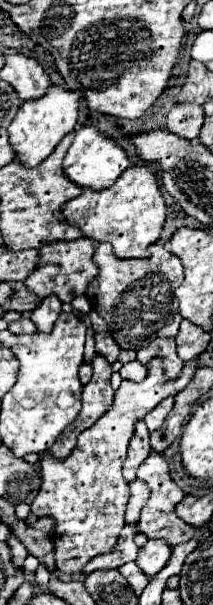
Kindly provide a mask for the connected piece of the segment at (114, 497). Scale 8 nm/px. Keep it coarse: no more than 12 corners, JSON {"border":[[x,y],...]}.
{"border":[[151,358],[59,460],[41,454],[35,516],[55,520],[55,564],[75,574],[125,526],[121,474],[135,424],[181,392]]}

